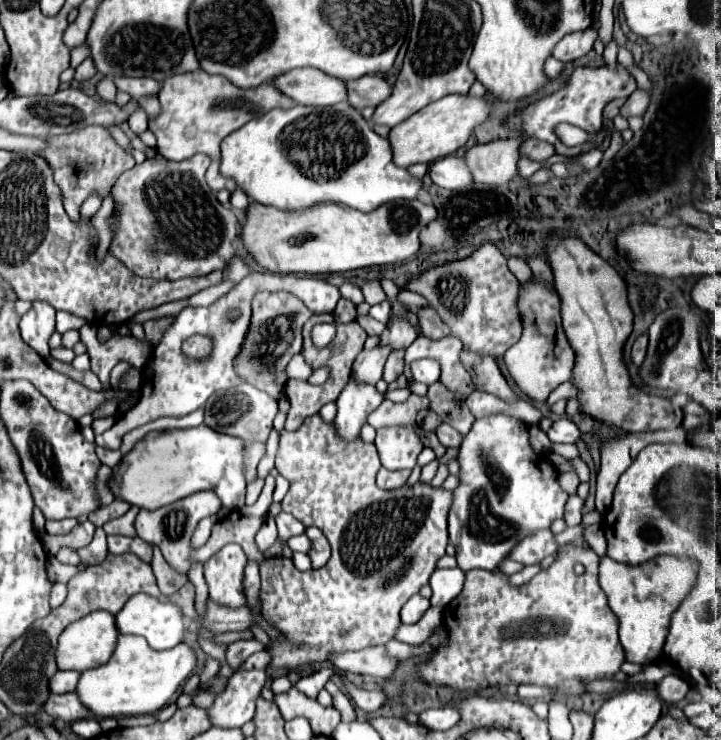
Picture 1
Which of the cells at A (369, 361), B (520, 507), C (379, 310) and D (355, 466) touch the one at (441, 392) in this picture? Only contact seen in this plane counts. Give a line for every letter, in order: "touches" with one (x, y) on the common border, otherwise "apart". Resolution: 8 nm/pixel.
A: apart
B: touches (470, 427)
C: apart
D: apart

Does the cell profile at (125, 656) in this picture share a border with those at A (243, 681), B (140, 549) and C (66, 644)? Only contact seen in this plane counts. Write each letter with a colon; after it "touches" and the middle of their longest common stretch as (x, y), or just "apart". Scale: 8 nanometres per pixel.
A: apart
B: apart
C: touches (107, 660)

